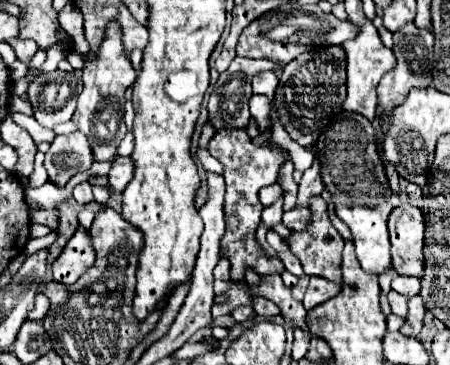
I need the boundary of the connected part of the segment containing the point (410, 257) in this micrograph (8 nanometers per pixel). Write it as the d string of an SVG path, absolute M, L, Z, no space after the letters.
M395 208L389 216L393 268L403 276L423 276L423 212L419 208Z

